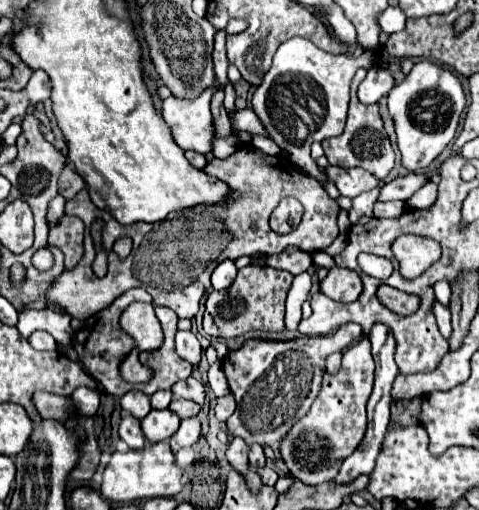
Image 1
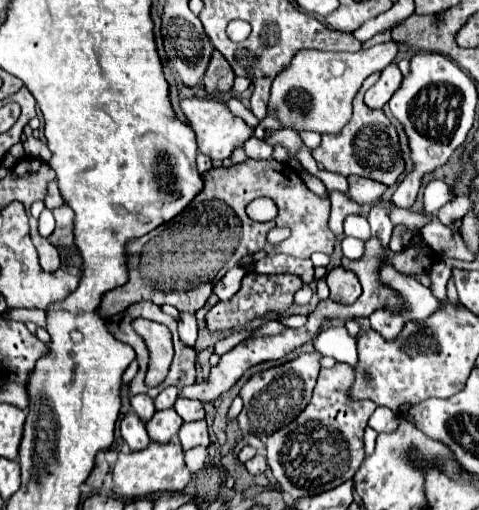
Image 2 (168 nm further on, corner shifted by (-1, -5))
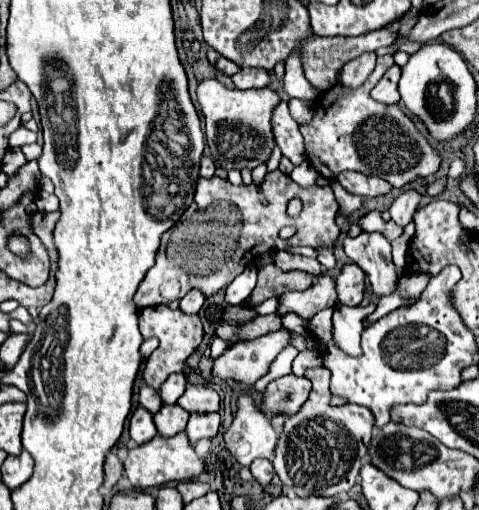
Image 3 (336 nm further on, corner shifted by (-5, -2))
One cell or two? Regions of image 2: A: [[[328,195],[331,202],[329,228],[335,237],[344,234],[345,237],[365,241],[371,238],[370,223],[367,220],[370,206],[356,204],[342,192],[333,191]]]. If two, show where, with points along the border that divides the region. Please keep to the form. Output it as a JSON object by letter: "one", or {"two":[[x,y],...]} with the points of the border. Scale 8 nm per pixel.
{"A":{"two":[[366,217],[358,214],[349,215],[342,224],[343,233]]}}

